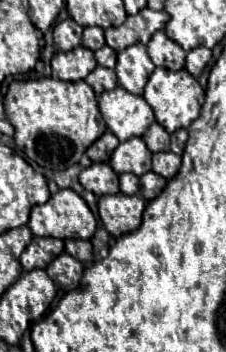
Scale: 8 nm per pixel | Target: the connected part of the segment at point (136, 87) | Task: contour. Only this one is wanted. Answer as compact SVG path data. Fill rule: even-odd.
M134 44L134 46L128 46L126 50L118 52L118 64L116 64L114 72L118 76L118 84L124 90L142 96L148 76L154 70L156 70L156 66L148 58L144 44Z

